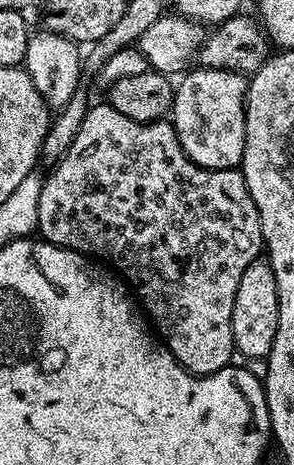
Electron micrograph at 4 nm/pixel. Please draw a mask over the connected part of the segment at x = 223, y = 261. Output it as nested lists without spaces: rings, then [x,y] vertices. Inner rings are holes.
[[[102,101],[99,107],[91,106],[87,110],[84,121],[80,121],[80,129],[76,133],[72,145],[68,145],[62,158],[57,160],[53,167],[54,172],[43,178],[40,189],[40,217],[38,218],[37,234],[48,243],[55,243],[57,247],[66,247],[69,251],[75,251],[94,261],[101,261],[113,268],[132,288],[133,294],[136,296],[141,310],[148,316],[153,330],[157,332],[166,348],[174,354],[176,361],[185,371],[191,371],[194,375],[211,375],[220,369],[231,366],[233,359],[230,358],[235,358],[236,355],[234,338],[232,337],[232,305],[236,297],[236,289],[240,289],[240,277],[244,277],[244,269],[248,269],[248,265],[252,265],[254,260],[259,258],[264,251],[260,217],[256,213],[252,193],[248,193],[248,185],[244,181],[241,170],[213,171],[207,167],[196,165],[184,153],[178,135],[174,132],[173,122],[141,123],[140,121],[132,121],[106,101]]]

